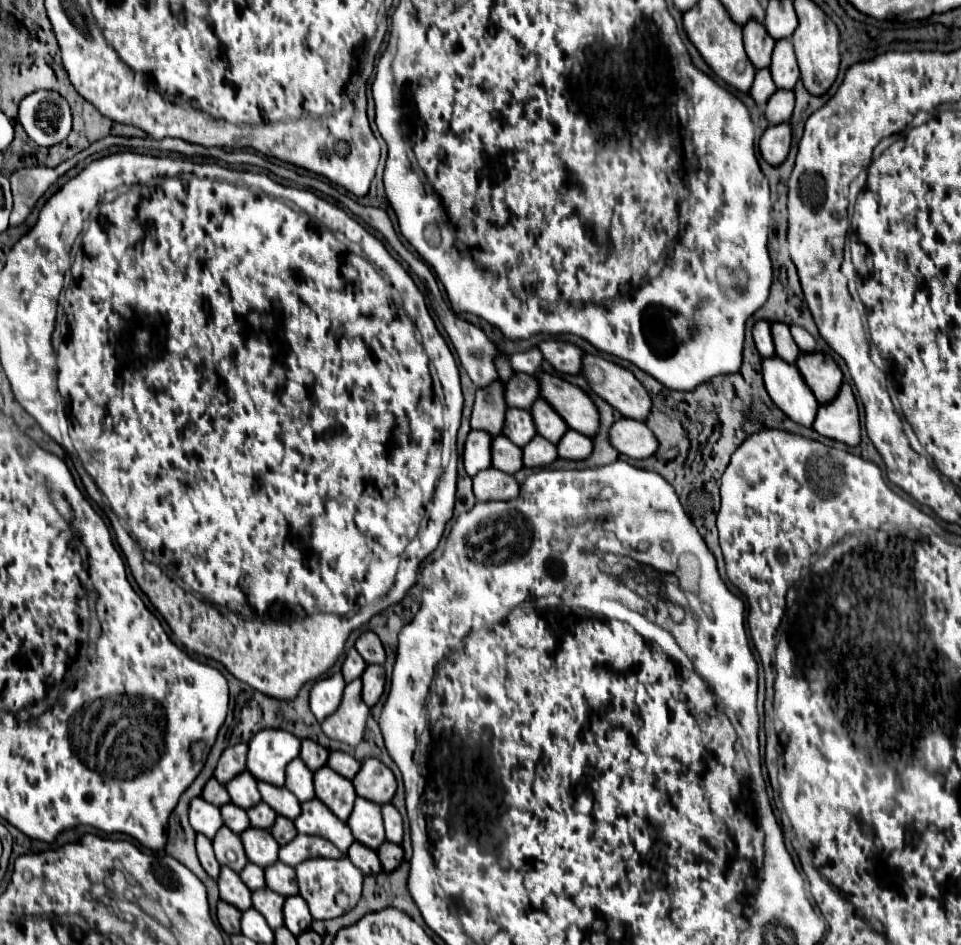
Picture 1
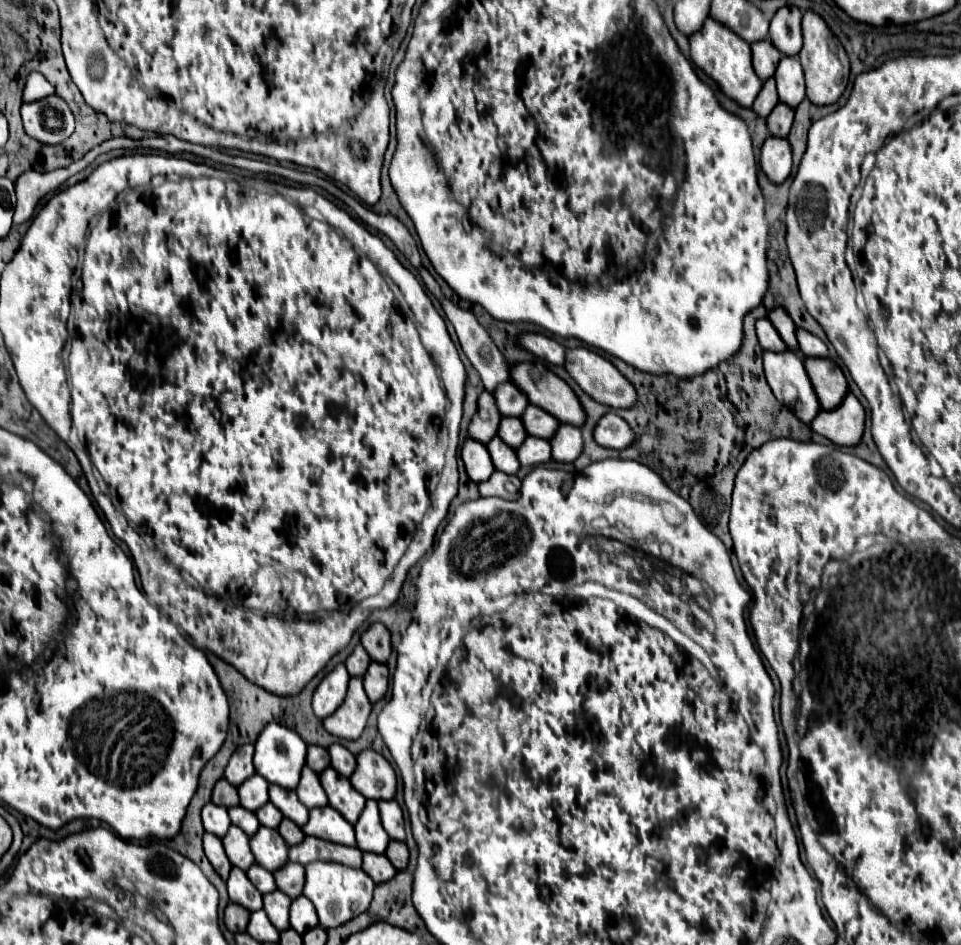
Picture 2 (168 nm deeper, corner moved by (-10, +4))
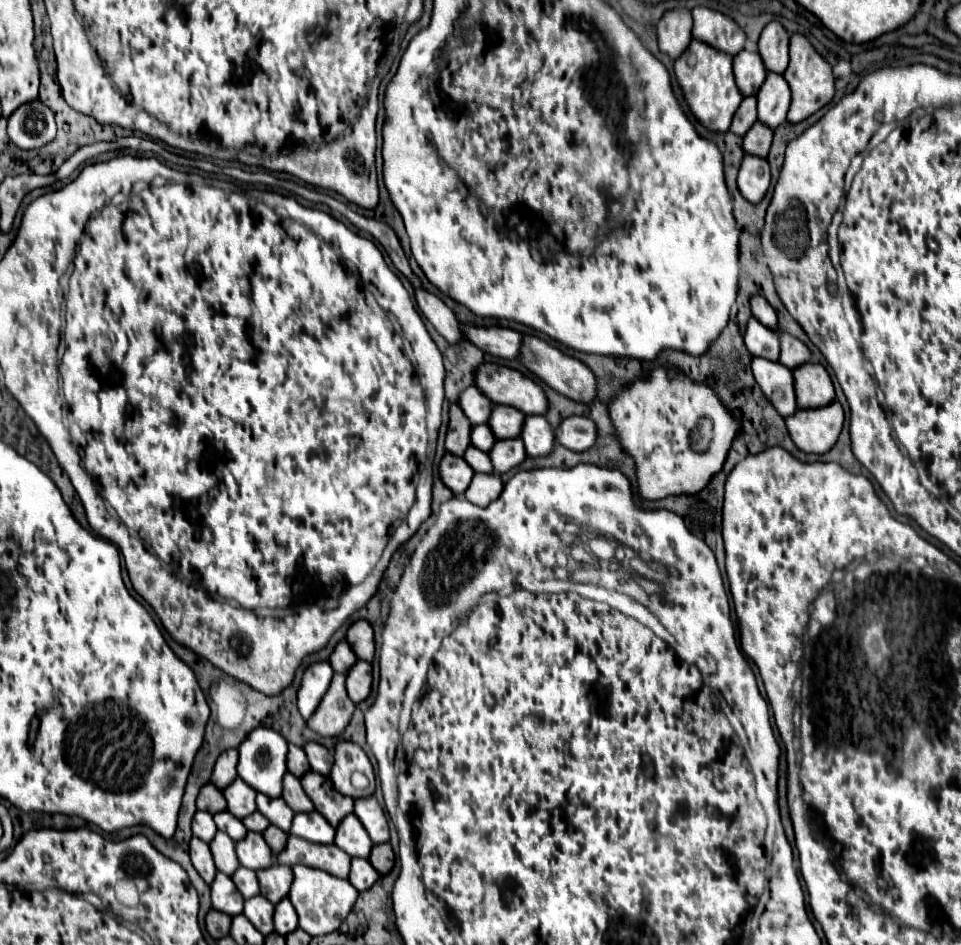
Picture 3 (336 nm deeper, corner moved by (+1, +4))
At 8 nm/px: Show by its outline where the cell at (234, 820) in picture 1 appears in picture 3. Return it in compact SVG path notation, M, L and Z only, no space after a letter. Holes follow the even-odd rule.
M218 812L218 814L214 816L214 822L216 822L218 830L226 832L234 842L238 842L240 838L244 838L246 832L248 832L246 826L244 826L238 818L234 818L232 814L228 814L228 812Z

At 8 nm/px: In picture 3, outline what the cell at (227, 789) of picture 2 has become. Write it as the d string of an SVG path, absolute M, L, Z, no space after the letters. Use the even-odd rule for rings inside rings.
M204 784L200 788L200 794L198 794L198 800L196 800L196 808L198 810L206 810L210 814L216 814L216 812L222 812L226 810L226 802L224 802L224 794L212 784Z

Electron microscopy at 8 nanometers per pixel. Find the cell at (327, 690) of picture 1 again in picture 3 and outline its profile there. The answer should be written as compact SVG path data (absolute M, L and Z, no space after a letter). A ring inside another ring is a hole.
M326 660L314 662L304 670L302 684L298 688L298 708L306 720L314 714L316 706L320 704L322 696L326 694L332 674L334 674L334 670L332 670L330 662L326 662Z

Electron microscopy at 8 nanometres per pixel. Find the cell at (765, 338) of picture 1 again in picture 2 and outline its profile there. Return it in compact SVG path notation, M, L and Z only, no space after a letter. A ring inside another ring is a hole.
M769 318L757 320L757 338L759 338L759 344L761 344L763 350L771 350L771 352L783 352L783 350L787 350L785 342L777 334L777 330L771 324Z

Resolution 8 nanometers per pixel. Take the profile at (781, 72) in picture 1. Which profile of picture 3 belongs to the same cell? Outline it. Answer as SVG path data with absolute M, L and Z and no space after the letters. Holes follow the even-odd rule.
M768 74L766 82L756 94L756 100L758 100L758 122L762 122L772 130L786 122L786 112L790 106L790 88L788 82L784 82L784 76Z

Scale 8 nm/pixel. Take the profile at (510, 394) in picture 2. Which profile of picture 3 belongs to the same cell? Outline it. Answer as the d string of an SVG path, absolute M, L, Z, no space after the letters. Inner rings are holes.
M468 386L460 394L458 406L462 408L462 412L470 420L470 424L486 424L488 412L492 408L488 398L484 398L484 394L480 394L480 390L476 390L476 386Z

